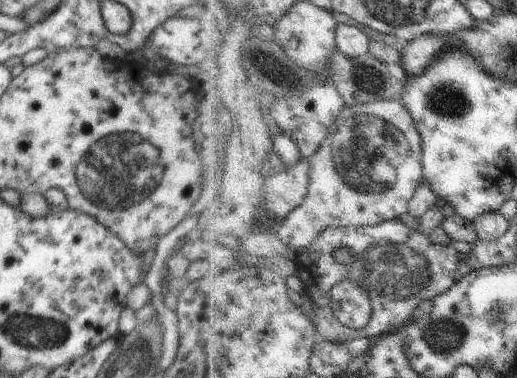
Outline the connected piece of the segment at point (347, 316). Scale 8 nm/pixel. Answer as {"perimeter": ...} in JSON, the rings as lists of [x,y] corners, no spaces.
{"perimeter":[[[346,279],[335,286],[332,308],[335,316],[349,328],[363,329],[374,315],[372,299],[364,285]]]}

